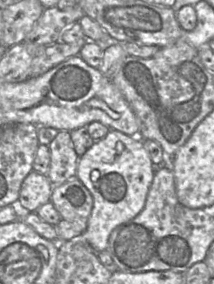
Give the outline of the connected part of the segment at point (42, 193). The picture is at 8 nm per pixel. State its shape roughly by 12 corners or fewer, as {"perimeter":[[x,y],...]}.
{"perimeter":[[32,170],[18,201],[35,212],[51,200],[47,175]]}

